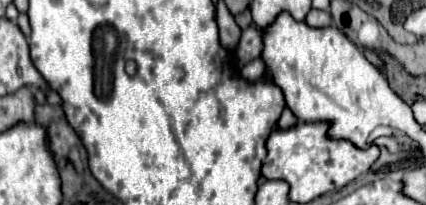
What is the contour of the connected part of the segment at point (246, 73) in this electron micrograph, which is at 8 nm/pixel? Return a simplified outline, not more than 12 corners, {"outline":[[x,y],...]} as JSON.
{"outline":[[253,59],[241,69],[241,77],[255,83],[263,77],[263,61]]}

